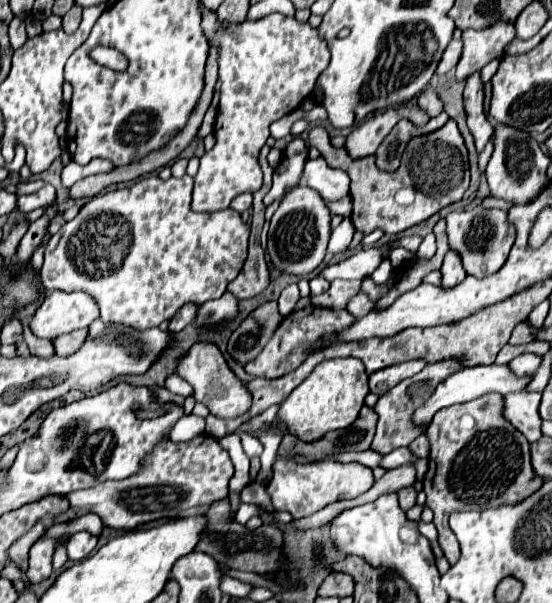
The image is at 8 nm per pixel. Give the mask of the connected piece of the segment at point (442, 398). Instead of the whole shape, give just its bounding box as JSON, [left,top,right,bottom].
[412,364,532,430]

